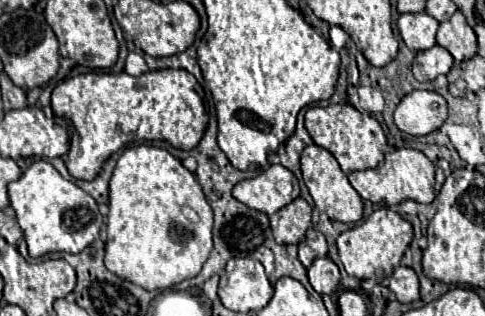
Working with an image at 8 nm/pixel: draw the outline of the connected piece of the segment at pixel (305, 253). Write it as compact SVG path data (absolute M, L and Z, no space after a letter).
M313 228L307 230L305 240L299 244L299 260L305 268L309 268L313 264L315 258L327 256L327 242L325 236Z

